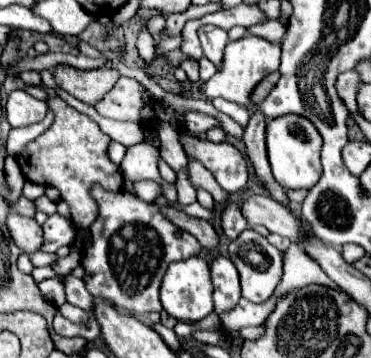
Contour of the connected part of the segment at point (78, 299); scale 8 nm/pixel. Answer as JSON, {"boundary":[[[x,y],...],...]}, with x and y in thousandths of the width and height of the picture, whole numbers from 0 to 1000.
{"boundary":[[[178,768],[173,779],[178,779],[178,835],[183,835],[183,846],[226,863],[232,874],[248,874],[259,835],[232,813],[226,785],[199,774],[199,768]]]}

